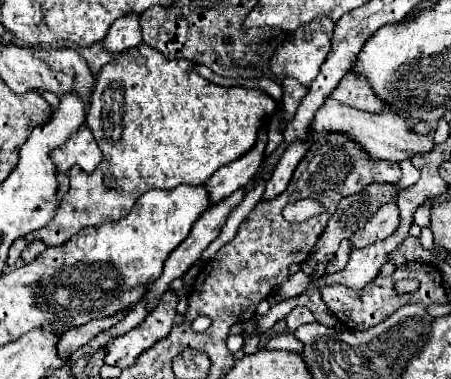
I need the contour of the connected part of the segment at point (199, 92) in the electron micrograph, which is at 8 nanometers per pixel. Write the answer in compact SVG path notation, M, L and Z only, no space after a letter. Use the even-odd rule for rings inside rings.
M148 44L120 52L116 60L100 70L86 116L86 124L96 142L100 142L104 158L92 174L86 174L78 166L70 169L70 190L64 194L52 222L34 232L34 236L44 240L46 246L60 246L86 226L100 226L128 216L136 200L152 188L172 190L180 184L208 182L218 168L238 160L254 146L258 128L272 110L276 110L276 102L268 94L244 86L224 88L212 84L194 70L190 60L164 60L164 56L160 56L156 48L148 48ZM138 56L144 58L144 64L138 64Z

